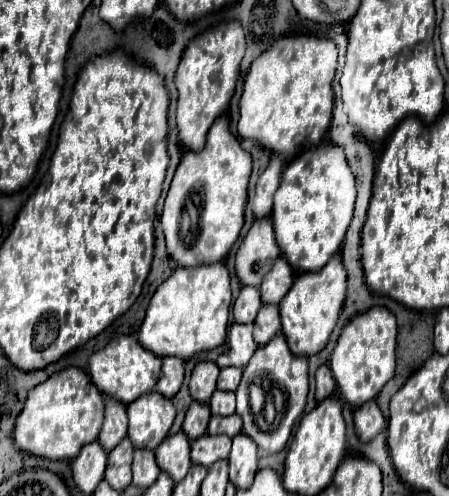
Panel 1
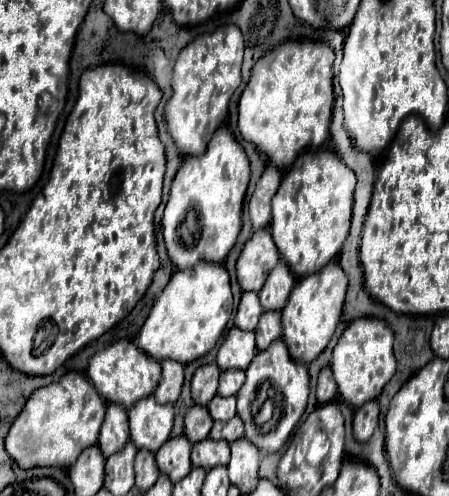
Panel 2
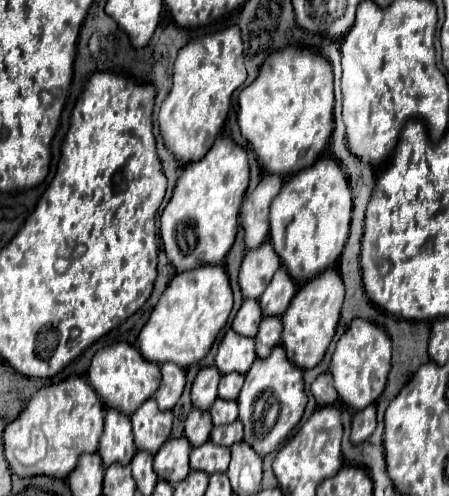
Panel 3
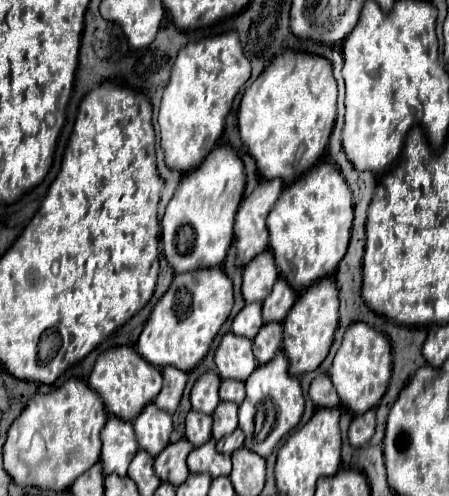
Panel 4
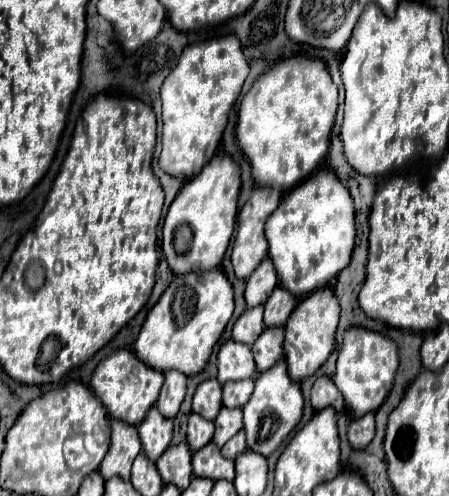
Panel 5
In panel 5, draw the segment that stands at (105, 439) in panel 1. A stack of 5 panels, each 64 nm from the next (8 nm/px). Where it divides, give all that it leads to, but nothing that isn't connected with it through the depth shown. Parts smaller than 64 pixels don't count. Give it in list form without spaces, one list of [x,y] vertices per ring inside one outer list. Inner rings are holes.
[[[110,420],[110,428],[110,446],[100,464],[100,474],[104,476],[104,480],[112,476],[130,480],[130,466],[142,450],[138,432],[132,424],[124,424],[120,420]]]

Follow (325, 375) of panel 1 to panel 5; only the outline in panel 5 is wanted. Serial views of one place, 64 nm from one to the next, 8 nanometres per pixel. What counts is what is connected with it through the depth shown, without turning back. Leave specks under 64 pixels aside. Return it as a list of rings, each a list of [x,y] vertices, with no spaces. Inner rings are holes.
[[[328,376],[316,378],[316,382],[312,386],[312,406],[314,406],[314,410],[332,406],[338,412],[344,408],[344,398],[340,396],[340,390]]]

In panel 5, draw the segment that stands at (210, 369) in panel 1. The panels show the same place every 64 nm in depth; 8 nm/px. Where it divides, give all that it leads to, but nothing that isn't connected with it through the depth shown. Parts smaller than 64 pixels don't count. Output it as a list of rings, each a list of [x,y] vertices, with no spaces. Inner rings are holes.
[[[216,378],[204,380],[198,384],[192,400],[192,410],[204,418],[214,420],[222,408],[222,386]]]

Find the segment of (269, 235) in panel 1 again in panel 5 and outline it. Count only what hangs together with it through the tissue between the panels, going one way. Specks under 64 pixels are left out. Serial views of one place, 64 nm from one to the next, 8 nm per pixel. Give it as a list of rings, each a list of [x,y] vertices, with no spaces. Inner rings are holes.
[[[264,258],[246,280],[244,296],[246,296],[248,306],[264,304],[264,300],[268,300],[276,284],[278,284],[278,276],[276,276],[276,270],[272,268],[272,260]]]

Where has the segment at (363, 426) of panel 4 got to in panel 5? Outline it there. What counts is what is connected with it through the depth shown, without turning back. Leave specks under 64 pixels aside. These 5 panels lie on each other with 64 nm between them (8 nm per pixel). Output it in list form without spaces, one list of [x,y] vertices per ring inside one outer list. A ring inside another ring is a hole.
[[[368,412],[362,418],[356,418],[348,426],[348,440],[354,450],[362,450],[374,438],[374,414]]]

